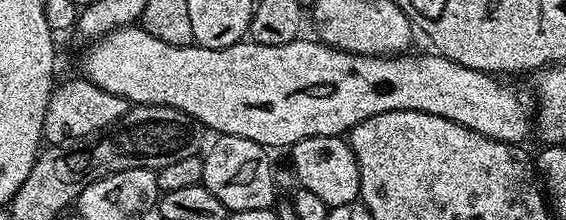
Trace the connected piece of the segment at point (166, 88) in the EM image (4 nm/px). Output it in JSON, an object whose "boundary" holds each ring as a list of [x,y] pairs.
{"boundary":[[[129,26],[119,28],[113,32],[108,32],[99,40],[93,40],[87,45],[88,53],[84,56],[83,75],[94,86],[102,86],[102,90],[110,90],[110,94],[118,94],[122,99],[127,100],[129,105],[153,104],[154,106],[170,106],[182,114],[186,114],[190,119],[195,120],[197,125],[205,129],[213,128],[213,133],[222,136],[237,136],[238,138],[250,138],[250,142],[258,142],[264,148],[275,150],[275,148],[291,149],[293,144],[306,138],[315,136],[344,136],[352,131],[358,122],[366,122],[366,118],[374,118],[374,114],[386,114],[394,110],[418,110],[426,114],[438,114],[438,118],[446,118],[450,122],[458,122],[486,138],[494,138],[503,144],[523,145],[523,140],[527,138],[528,132],[534,128],[534,96],[531,91],[524,88],[516,89],[512,84],[503,84],[503,79],[487,72],[470,70],[470,66],[462,66],[450,58],[439,54],[432,56],[412,56],[413,54],[397,54],[395,56],[359,56],[353,52],[343,52],[337,48],[331,48],[329,44],[321,44],[319,39],[304,40],[297,38],[283,44],[282,46],[262,46],[251,42],[241,42],[234,46],[225,48],[202,48],[193,42],[186,46],[170,46],[170,42],[162,42],[162,38],[154,38],[142,26]]]}

